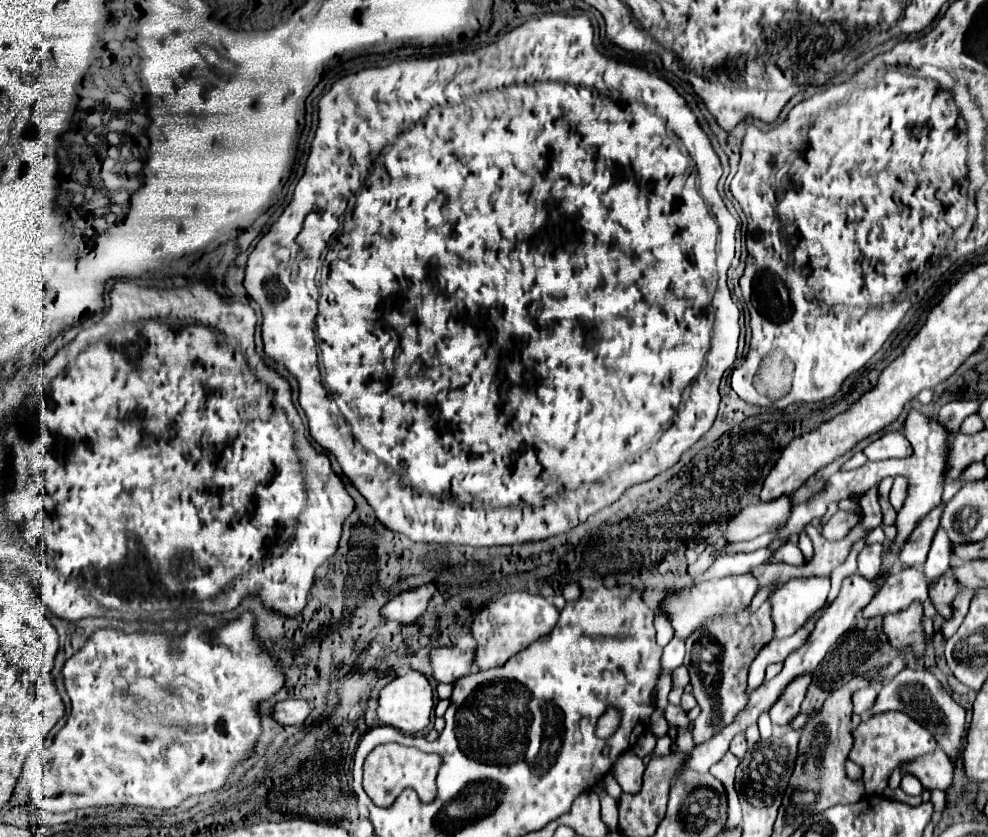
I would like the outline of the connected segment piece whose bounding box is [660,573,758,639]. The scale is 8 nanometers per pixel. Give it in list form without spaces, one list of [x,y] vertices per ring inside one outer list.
[[[750,573],[730,575],[730,577],[724,577],[724,579],[712,579],[712,581],[694,585],[686,591],[680,591],[680,593],[670,593],[660,607],[666,615],[670,615],[672,627],[676,631],[674,635],[680,637],[680,639],[686,639],[688,633],[692,633],[696,627],[704,625],[704,621],[708,617],[720,615],[720,613],[726,613],[726,611],[734,613],[734,611],[740,611],[746,605],[750,605],[752,597],[756,595],[756,587],[758,587],[758,583]]]

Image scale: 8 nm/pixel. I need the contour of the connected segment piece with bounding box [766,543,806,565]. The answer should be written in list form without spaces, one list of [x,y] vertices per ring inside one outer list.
[[[786,543],[786,545],[780,547],[778,553],[776,553],[772,559],[768,559],[766,563],[780,563],[780,561],[786,561],[786,563],[790,563],[790,565],[804,565],[804,563],[806,563],[806,557],[802,555],[802,551],[800,551],[794,543]]]

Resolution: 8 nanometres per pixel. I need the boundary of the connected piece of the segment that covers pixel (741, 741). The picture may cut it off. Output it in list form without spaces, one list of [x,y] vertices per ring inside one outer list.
[[[739,733],[734,736],[730,743],[730,751],[738,757],[738,759],[742,759],[748,751],[747,741],[743,733]]]

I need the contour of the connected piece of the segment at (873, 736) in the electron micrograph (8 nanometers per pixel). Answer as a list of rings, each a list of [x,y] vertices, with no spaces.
[[[888,711],[888,713],[880,713],[876,717],[864,719],[854,731],[854,745],[850,751],[850,759],[862,767],[864,771],[864,787],[868,795],[882,795],[886,785],[888,785],[888,777],[890,773],[900,767],[904,761],[912,761],[912,757],[924,755],[924,753],[932,753],[936,749],[936,739],[932,737],[932,733],[928,729],[924,729],[922,725],[918,725],[912,717],[908,717],[906,713],[900,711]]]

